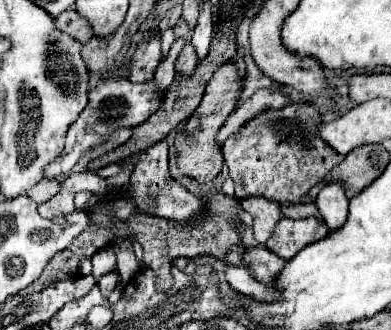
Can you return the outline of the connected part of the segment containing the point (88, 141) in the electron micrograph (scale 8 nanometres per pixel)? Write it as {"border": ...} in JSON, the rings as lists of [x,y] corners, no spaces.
{"border":[[[99,80],[97,88],[93,88],[89,92],[89,104],[87,108],[81,112],[81,116],[75,120],[75,124],[69,128],[67,132],[67,140],[65,140],[65,148],[63,152],[45,168],[45,178],[57,178],[59,174],[67,174],[75,164],[77,158],[87,152],[89,148],[101,144],[103,140],[107,140],[113,132],[121,130],[121,128],[133,128],[143,124],[159,106],[161,100],[155,94],[155,82],[145,82],[145,84],[133,84],[129,80]]]}

